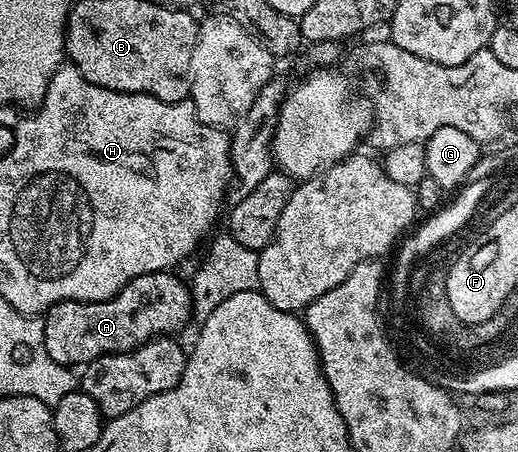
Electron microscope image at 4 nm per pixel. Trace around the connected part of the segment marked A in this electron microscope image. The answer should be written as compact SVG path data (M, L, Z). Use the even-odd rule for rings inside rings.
M173 272L165 273L149 273L148 275L140 275L136 279L132 279L132 283L125 285L119 293L114 297L109 297L106 301L61 301L56 303L52 308L46 310L44 314L44 343L48 347L48 355L58 365L67 367L85 367L91 361L100 359L109 353L127 353L133 349L140 348L144 343L148 343L153 337L168 337L177 334L177 329L182 329L186 324L192 321L191 312L191 286L186 281L182 282L180 278L173 277Z

